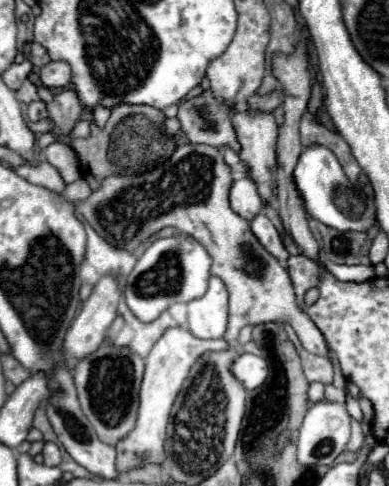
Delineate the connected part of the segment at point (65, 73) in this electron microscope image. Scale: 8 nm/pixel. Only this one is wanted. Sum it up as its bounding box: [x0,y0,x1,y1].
[39,61,71,87]

